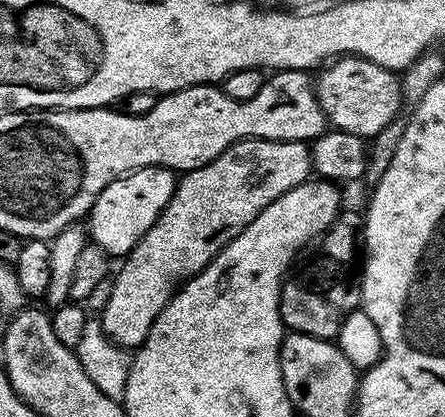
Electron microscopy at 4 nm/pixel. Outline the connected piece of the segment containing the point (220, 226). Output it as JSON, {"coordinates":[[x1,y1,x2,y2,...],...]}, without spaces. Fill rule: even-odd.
{"coordinates":[[244,138,231,148,219,152,215,160,203,164,194,170,186,170,178,177,177,187,163,212,147,228,147,232,135,244,130,254,124,255,121,267,116,267,112,275,113,287,105,298,105,307,101,310,99,321,101,330,117,346,136,348,143,344,147,332,151,332,151,324,155,324,157,314,173,299,179,287,194,278,209,261,221,251,267,204,279,200,291,188,302,186,310,181,314,173,313,152,303,142,280,142,266,138]]}

